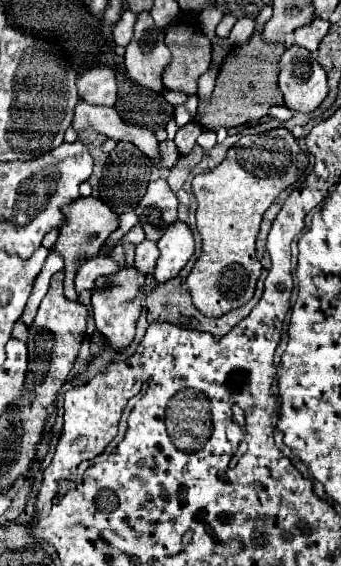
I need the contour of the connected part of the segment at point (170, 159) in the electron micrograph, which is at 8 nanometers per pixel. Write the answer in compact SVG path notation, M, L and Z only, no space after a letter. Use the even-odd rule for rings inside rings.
M171 140L161 142L159 148L161 148L161 154L163 154L163 166L169 166L169 168L171 168L171 166L175 166L175 164L179 162L181 154L179 154L177 146L175 146Z

